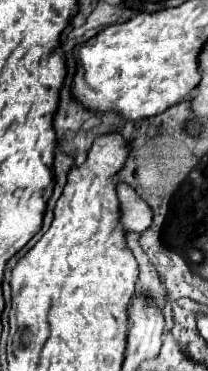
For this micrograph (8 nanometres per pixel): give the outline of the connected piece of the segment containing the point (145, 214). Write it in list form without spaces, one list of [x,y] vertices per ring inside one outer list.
[[[119,182],[117,184],[117,198],[119,198],[119,220],[127,232],[143,232],[151,224],[151,208],[137,196],[137,192]]]

